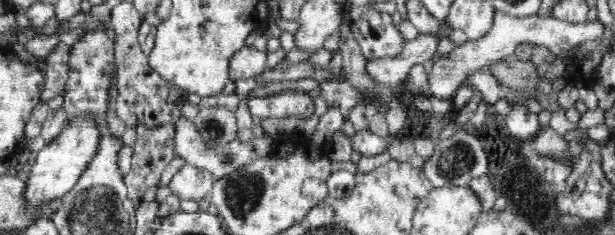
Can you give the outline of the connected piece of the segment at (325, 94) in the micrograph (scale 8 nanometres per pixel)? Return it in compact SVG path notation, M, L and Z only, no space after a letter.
M322 79L315 85L320 86L319 96L326 101L330 108L338 108L343 116L347 116L352 107L356 107L362 101L362 94L350 85L346 79Z

